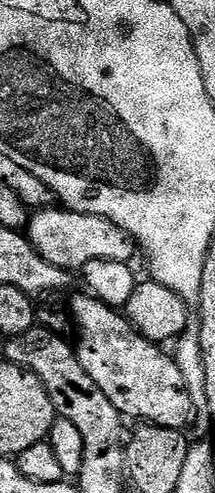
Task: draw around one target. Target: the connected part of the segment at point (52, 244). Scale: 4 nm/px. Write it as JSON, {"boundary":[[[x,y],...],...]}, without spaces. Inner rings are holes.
{"boundary":[[[37,209],[31,215],[26,227],[26,236],[43,258],[69,272],[91,266],[94,260],[109,258],[122,263],[129,261],[128,257],[132,254],[134,242],[127,230],[124,230],[118,223],[104,218],[101,214],[81,214],[79,210],[56,209]]]}

